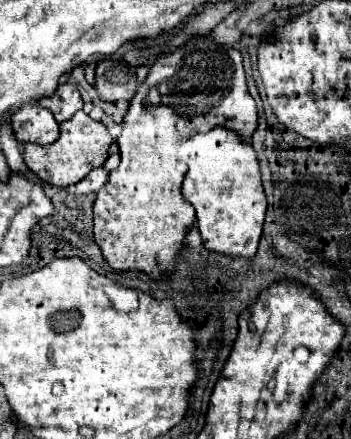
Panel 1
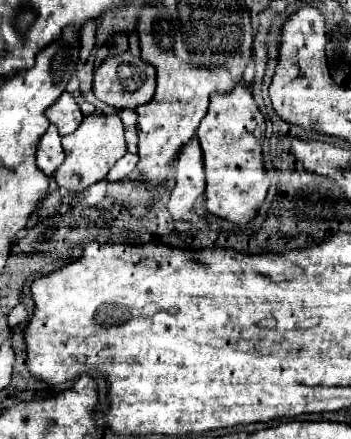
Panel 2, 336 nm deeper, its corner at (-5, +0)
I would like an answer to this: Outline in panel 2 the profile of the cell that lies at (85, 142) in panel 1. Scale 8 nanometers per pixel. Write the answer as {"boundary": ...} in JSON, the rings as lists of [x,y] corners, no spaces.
{"boundary":[[[117,113],[87,115],[75,133],[63,137],[65,161],[55,171],[57,185],[71,193],[79,193],[79,191],[85,191],[87,187],[91,187],[93,183],[105,179],[109,169],[117,163],[117,159],[121,159],[127,153],[123,133],[125,133],[123,123]]]}

